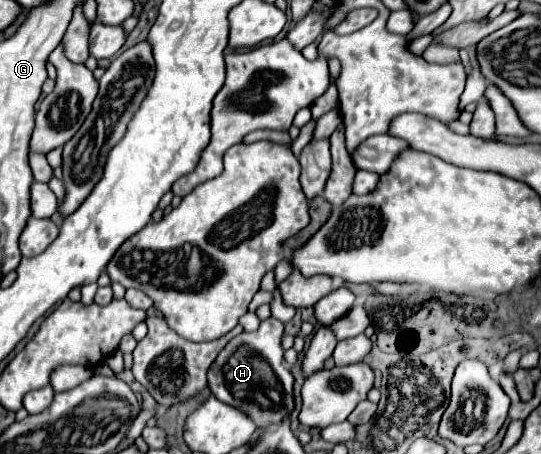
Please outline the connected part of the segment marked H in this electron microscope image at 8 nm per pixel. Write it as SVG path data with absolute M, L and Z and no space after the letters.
M269 317L261 321L257 331L241 333L235 339L231 339L207 373L211 393L219 401L251 417L251 421L257 425L257 431L281 423L295 409L293 375L283 365L283 335L283 323Z

